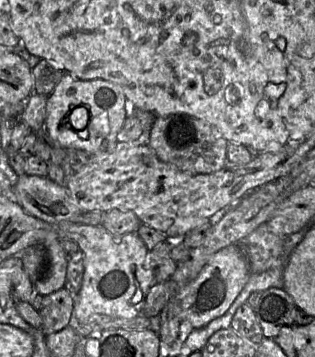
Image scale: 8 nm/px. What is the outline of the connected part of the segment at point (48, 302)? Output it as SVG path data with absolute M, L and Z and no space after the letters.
M65 288L44 296L39 311L43 321L42 332L56 333L69 326L73 310L74 300Z

